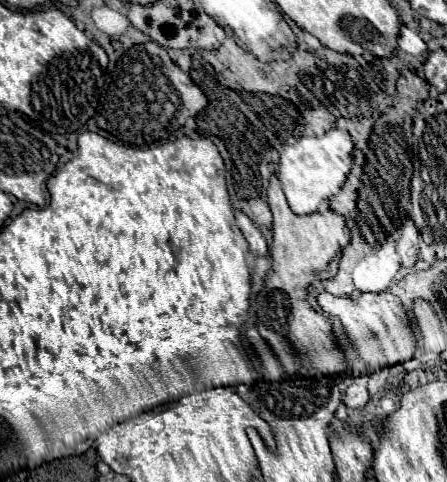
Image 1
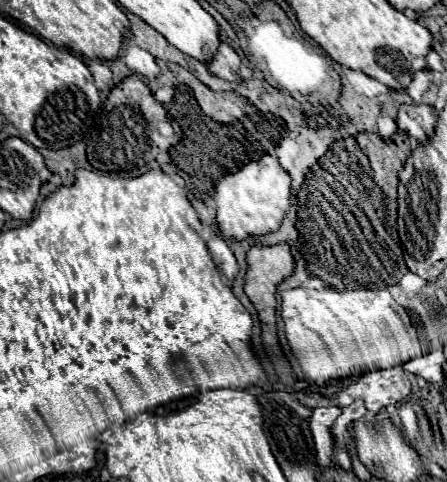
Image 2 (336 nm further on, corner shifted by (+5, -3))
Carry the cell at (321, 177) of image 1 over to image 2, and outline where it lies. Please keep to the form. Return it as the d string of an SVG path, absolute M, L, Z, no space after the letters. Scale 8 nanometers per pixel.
M264 155L236 173L224 175L214 187L216 223L220 237L228 241L244 241L246 237L260 237L280 227L290 207L290 175L278 167L276 157Z

